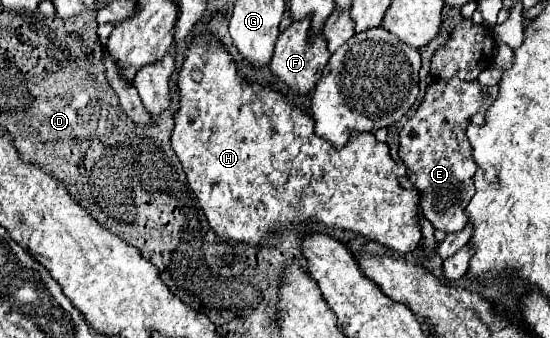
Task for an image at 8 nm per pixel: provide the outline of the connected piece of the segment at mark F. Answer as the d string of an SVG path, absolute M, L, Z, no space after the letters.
M303 19L299 23L291 23L291 27L287 27L279 35L277 47L275 47L275 55L273 55L271 67L269 67L271 73L277 79L281 79L291 91L295 91L299 95L307 95L307 93L313 93L315 91L315 85L321 79L323 67L327 65L327 61L331 57L323 35L313 37L313 43L311 45L307 45L307 39L309 39L309 23L307 23L307 19Z

